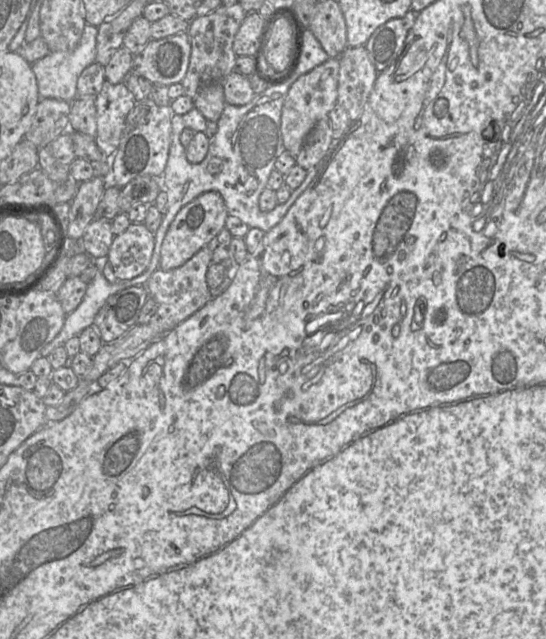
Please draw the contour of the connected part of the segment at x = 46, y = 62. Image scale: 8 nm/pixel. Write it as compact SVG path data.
M86 24L80 42L72 52L50 52L45 40L39 36L30 43L24 43L16 51L32 64L40 98L56 98L72 102L77 96L77 81L89 65L96 62L98 27Z

